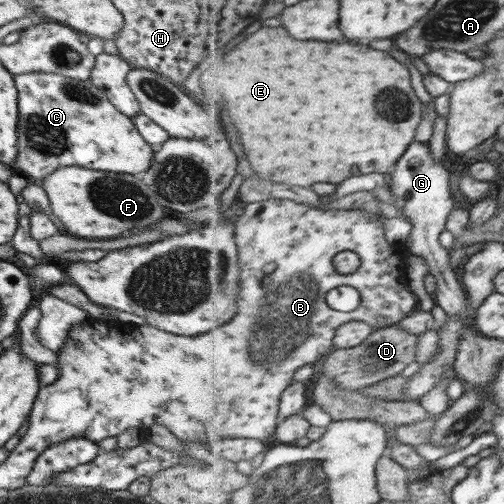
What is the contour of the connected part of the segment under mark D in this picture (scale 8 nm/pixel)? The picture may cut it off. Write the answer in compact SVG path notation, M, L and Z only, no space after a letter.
M392 325L377 331L360 346L350 349L336 349L328 356L323 374L334 382L339 382L348 390L363 390L398 376L404 368L418 361L418 343L420 335L410 334L403 326Z

